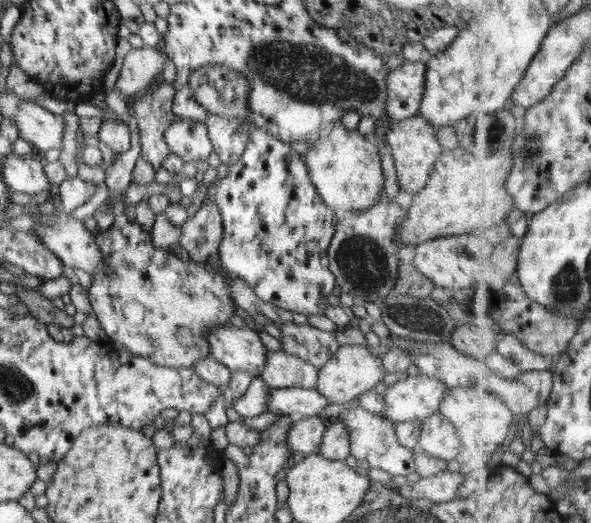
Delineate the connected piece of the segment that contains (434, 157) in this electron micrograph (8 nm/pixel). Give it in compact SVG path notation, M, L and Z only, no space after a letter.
M420 115L408 117L402 120L392 120L391 128L386 134L388 145L391 147L392 155L397 169L398 183L401 187L397 204L402 209L408 210L413 200L413 194L424 189L434 164L443 154L440 142L437 139L437 130Z

